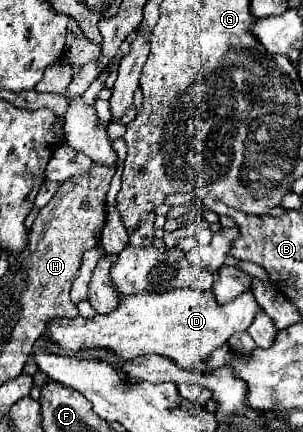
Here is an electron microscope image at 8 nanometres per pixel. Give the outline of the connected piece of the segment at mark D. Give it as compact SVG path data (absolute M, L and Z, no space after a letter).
M173 289L167 293L137 293L123 297L113 313L95 315L91 319L55 319L47 325L47 337L63 345L67 351L77 353L81 347L105 347L133 359L145 353L159 353L173 359L183 369L197 369L215 349L227 345L233 333L247 331L261 305L251 291L241 293L235 301L219 305L213 291Z

